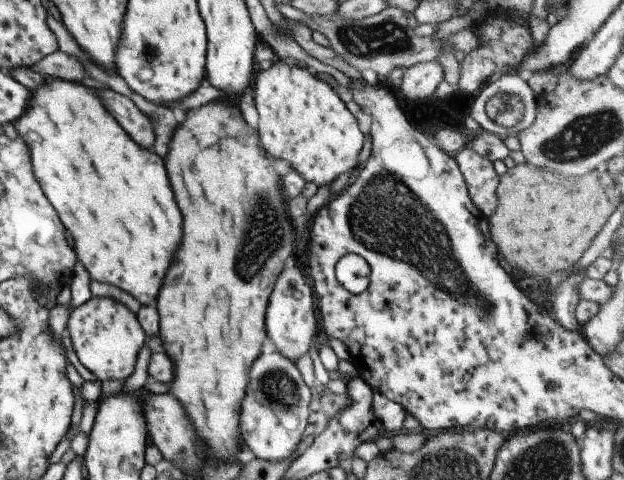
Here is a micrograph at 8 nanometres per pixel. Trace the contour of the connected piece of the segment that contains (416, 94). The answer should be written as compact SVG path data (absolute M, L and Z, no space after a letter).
M437 62L415 63L402 70L398 85L404 100L417 100L431 96L435 87L443 79L443 69Z

